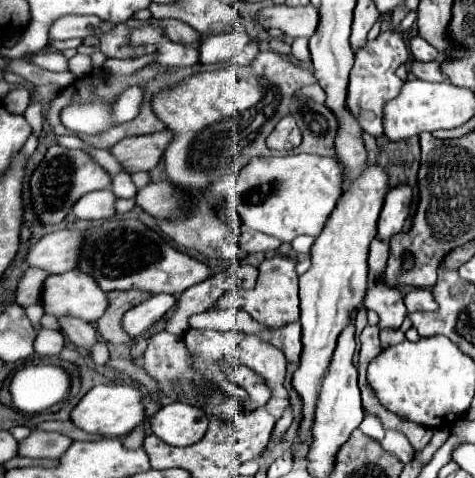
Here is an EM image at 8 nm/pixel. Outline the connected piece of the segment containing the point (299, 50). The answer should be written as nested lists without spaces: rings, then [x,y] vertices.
[[[295,38],[293,44],[291,44],[291,52],[293,52],[293,56],[295,56],[299,62],[307,62],[307,60],[311,58],[305,38]]]

